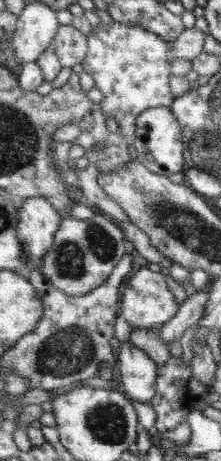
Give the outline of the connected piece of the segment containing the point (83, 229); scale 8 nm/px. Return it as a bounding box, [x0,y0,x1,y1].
[38,213,125,296]

